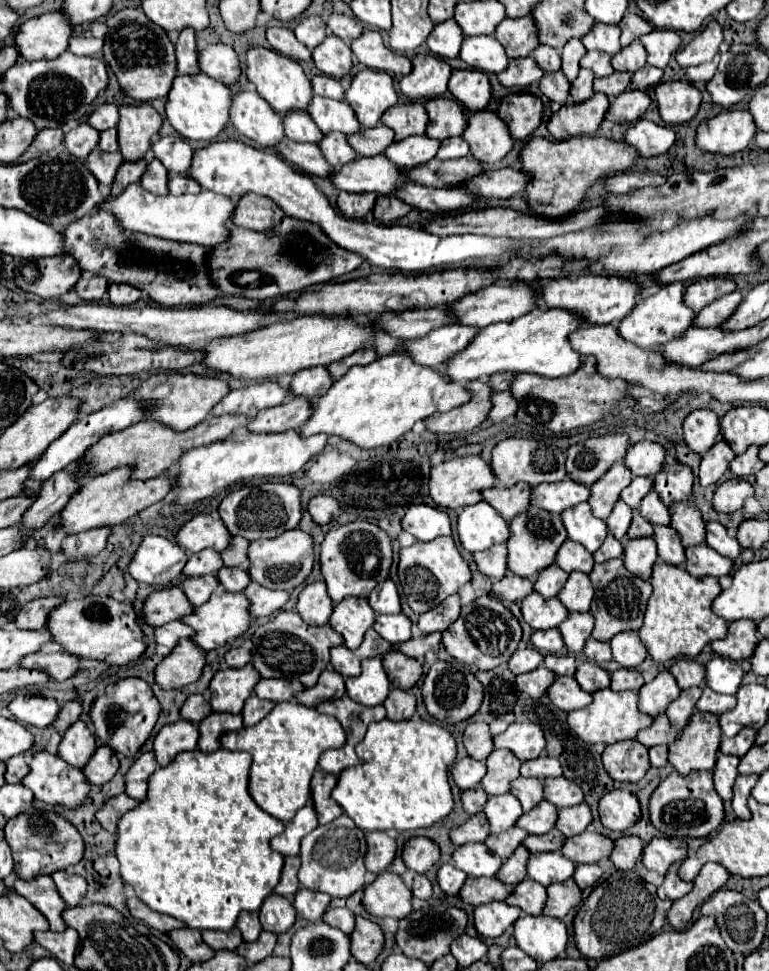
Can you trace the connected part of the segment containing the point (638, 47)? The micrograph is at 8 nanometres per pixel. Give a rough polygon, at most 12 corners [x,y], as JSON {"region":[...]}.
{"region":[[636,39],[612,55],[614,71],[638,71],[646,51]]}

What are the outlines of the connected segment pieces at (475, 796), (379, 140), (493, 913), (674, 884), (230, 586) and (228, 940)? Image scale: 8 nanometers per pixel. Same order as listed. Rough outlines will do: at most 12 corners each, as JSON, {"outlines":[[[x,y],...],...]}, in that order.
{"outlines":[[[480,787],[462,791],[468,815],[482,811],[488,795]],[[386,125],[362,127],[348,145],[362,157],[380,155],[394,141]],[[504,901],[474,909],[482,937],[500,937],[518,917]],[[670,865],[662,889],[670,901],[684,897],[692,883],[676,875],[678,865]],[[222,567],[216,579],[238,593],[250,583],[242,567]],[[236,927],[230,931],[202,931],[214,951],[234,951],[242,943]]]}

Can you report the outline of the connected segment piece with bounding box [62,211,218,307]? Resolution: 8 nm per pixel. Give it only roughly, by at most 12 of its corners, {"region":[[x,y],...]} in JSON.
{"region":[[102,211],[72,221],[82,271],[160,305],[218,295],[198,245],[126,233]]}

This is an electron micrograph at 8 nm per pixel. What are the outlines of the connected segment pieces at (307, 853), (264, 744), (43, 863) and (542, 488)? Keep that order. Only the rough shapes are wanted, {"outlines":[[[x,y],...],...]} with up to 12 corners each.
{"outlines":[[[340,815],[302,839],[302,887],[364,885],[362,831]],[[298,701],[222,735],[252,755],[248,791],[288,823],[342,725]],[[56,811],[6,821],[20,879],[84,857],[78,829]],[[572,479],[532,487],[530,503],[562,513],[590,497]]]}

